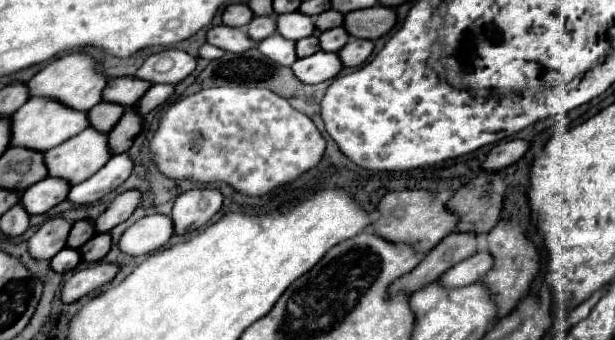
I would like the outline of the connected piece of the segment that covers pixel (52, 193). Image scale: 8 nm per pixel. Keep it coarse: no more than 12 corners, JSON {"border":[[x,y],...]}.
{"border":[[41,179],[21,195],[29,215],[41,215],[69,193],[63,179]]}

